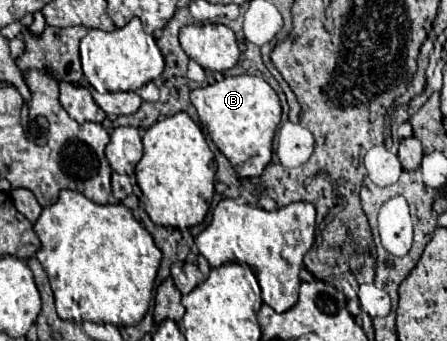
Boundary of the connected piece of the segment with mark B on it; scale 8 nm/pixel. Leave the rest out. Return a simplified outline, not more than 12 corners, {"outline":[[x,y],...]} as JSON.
{"outline":[[238,75],[194,89],[210,139],[244,179],[272,161],[276,91]]}

